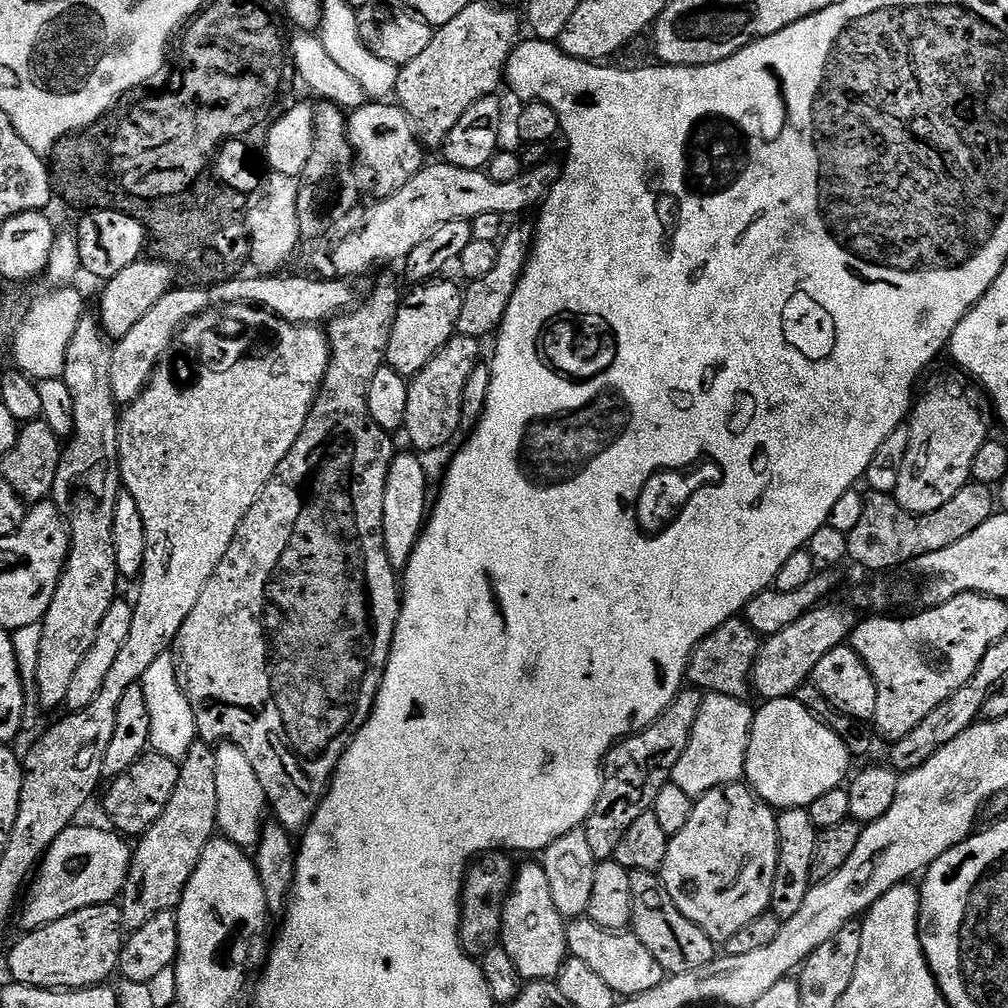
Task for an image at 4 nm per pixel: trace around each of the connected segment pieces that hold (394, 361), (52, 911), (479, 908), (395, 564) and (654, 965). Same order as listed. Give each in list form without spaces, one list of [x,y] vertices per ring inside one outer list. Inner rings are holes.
[[[437,278],[427,284],[415,285],[411,289],[412,293],[409,296],[407,293],[400,301],[390,334],[386,364],[406,378],[417,376],[426,362],[430,362],[430,358],[434,358],[434,354],[438,354],[438,350],[442,350],[442,346],[446,346],[446,342],[457,335],[456,323],[462,310],[464,294],[461,285],[444,279]]]
[[[73,826],[54,838],[34,872],[32,889],[28,888],[26,892],[28,901],[20,916],[25,929],[44,928],[50,922],[58,922],[58,918],[66,918],[83,908],[111,905],[123,892],[128,867],[132,865],[132,848],[127,839],[104,828]]]
[[[503,850],[485,852],[471,861],[464,877],[464,889],[460,895],[460,948],[473,958],[482,958],[491,948],[497,947],[502,926],[504,903],[516,880],[518,864]]]
[[[397,451],[392,457],[390,470],[386,474],[386,498],[382,502],[384,545],[390,566],[397,570],[402,570],[408,565],[410,554],[418,542],[420,533],[426,527],[426,517],[430,512],[428,472],[420,461],[423,459],[415,451],[407,451]]]
[[[577,918],[568,924],[566,934],[568,955],[578,958],[578,962],[586,962],[594,974],[598,974],[606,981],[606,986],[614,990],[617,997],[627,998],[646,994],[646,990],[654,990],[666,978],[665,970],[658,966],[658,958],[638,942],[638,938],[630,930],[623,932],[608,932],[598,926],[593,920]]]

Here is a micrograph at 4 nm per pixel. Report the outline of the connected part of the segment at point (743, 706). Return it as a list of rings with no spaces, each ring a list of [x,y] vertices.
[[[709,692],[704,696],[702,710],[698,710],[698,718],[694,722],[694,730],[690,730],[690,742],[686,742],[686,750],[682,750],[682,758],[678,758],[678,766],[674,766],[671,783],[678,786],[678,790],[686,790],[686,794],[693,798],[705,796],[723,784],[734,784],[744,780],[746,766],[746,750],[752,733],[752,717],[754,708],[748,702],[739,700],[726,694]]]

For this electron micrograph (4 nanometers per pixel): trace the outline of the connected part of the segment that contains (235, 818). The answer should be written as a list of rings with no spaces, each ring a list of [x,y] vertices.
[[[221,742],[214,748],[214,779],[218,790],[218,814],[216,827],[219,835],[245,850],[255,849],[260,840],[260,830],[265,823],[266,813],[270,805],[262,790],[262,782],[258,782],[258,774],[254,774],[254,766],[250,766],[250,758],[242,754],[238,746]]]

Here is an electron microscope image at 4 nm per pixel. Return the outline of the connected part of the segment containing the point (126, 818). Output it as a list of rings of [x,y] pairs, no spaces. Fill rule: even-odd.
[[[149,750],[139,756],[134,766],[130,766],[130,770],[126,770],[109,783],[112,785],[104,796],[104,812],[109,820],[107,823],[125,837],[143,836],[144,832],[150,830],[150,826],[158,820],[162,810],[166,810],[166,802],[170,802],[170,794],[174,794],[179,773],[179,763],[162,754]]]

